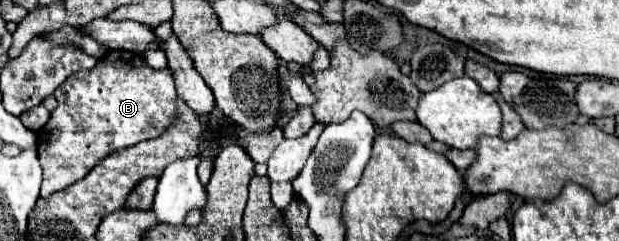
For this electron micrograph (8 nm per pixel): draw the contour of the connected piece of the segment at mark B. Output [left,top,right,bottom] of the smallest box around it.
[37,51,177,197]

